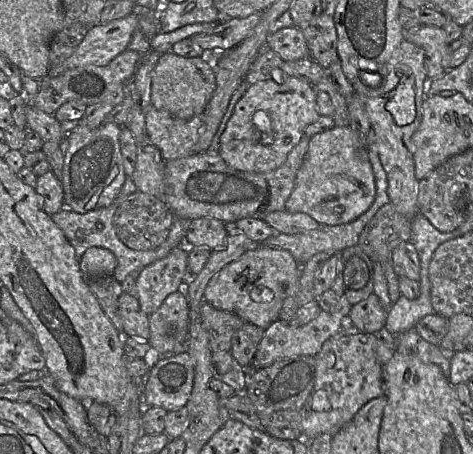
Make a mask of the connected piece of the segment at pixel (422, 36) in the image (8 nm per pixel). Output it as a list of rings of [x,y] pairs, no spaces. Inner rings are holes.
[[[420,25],[405,29],[404,37],[423,49],[425,72],[428,79],[439,78],[448,70],[451,50],[442,27]]]

